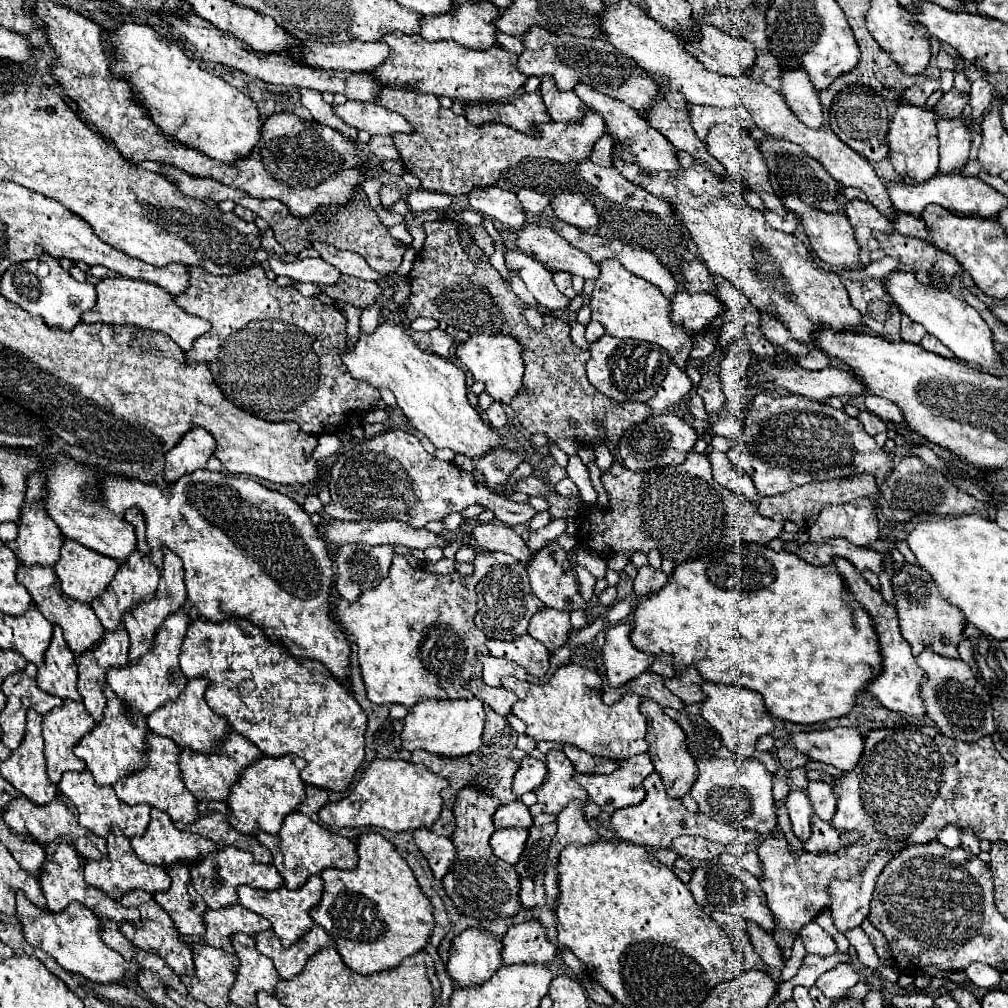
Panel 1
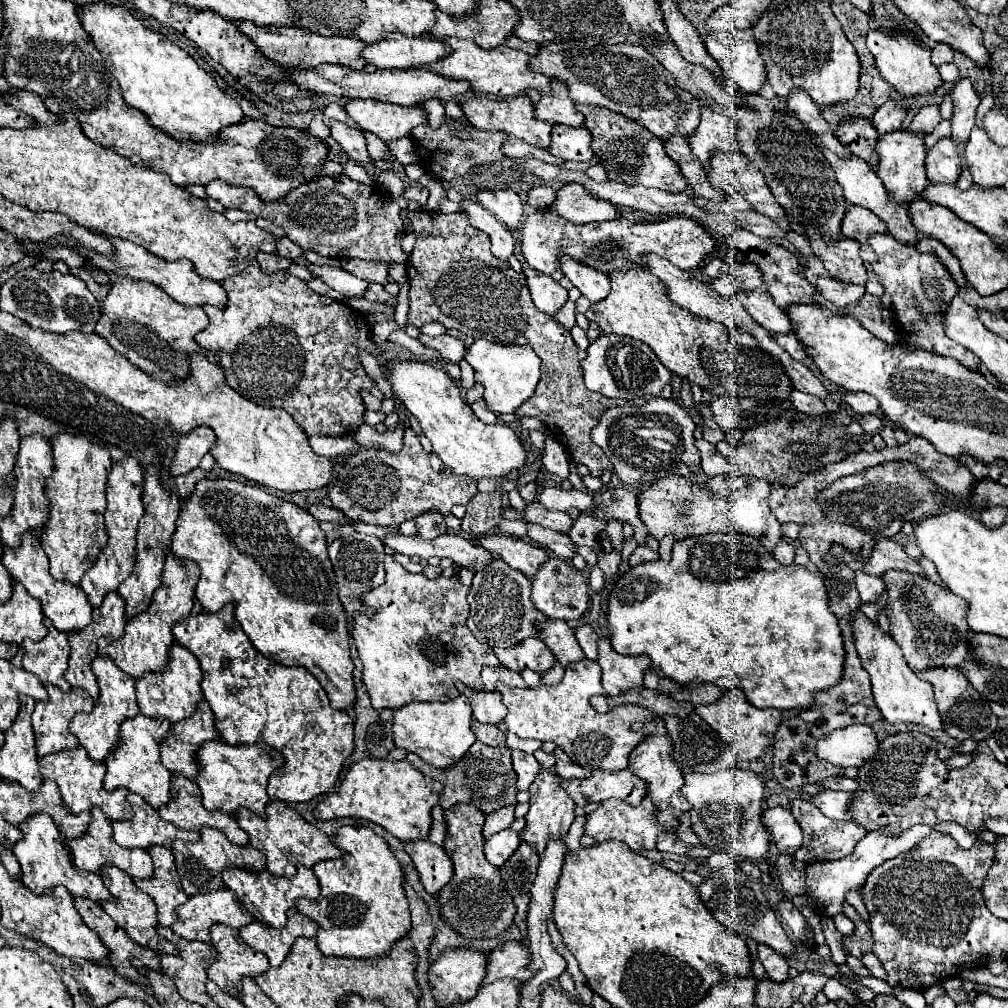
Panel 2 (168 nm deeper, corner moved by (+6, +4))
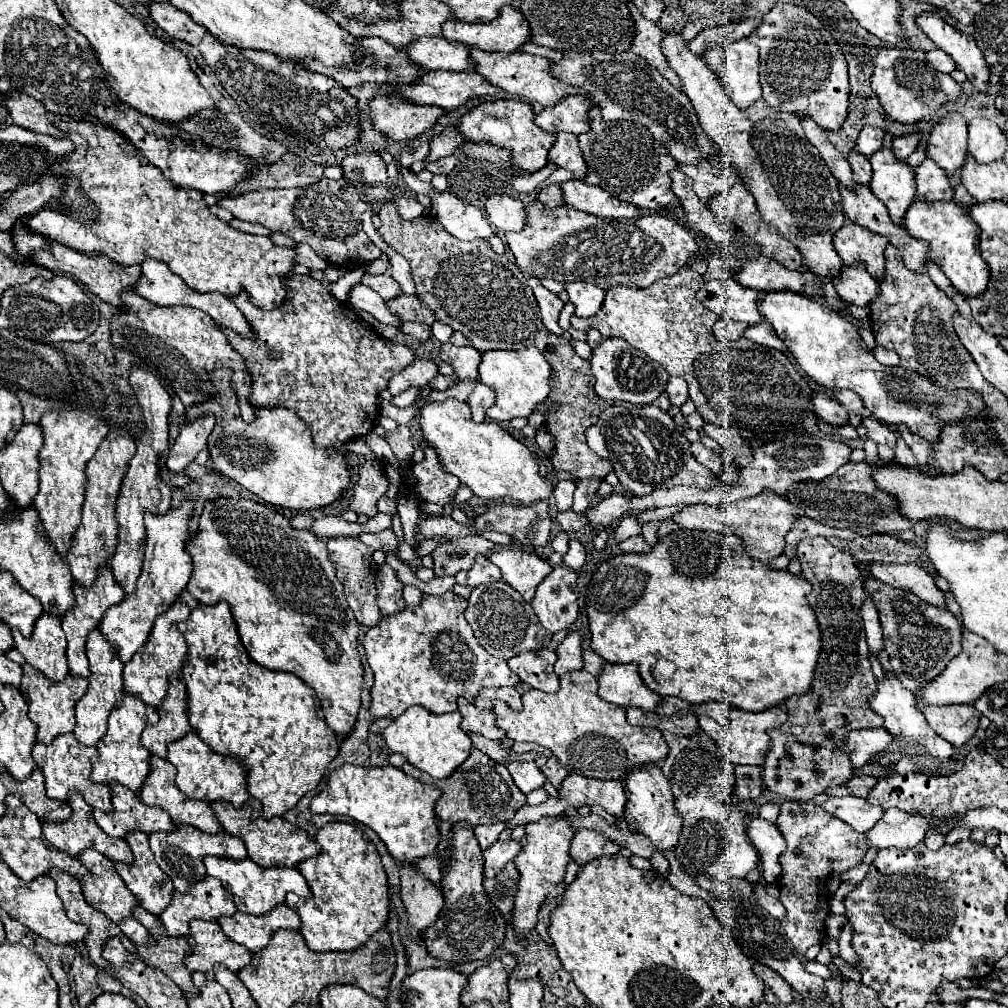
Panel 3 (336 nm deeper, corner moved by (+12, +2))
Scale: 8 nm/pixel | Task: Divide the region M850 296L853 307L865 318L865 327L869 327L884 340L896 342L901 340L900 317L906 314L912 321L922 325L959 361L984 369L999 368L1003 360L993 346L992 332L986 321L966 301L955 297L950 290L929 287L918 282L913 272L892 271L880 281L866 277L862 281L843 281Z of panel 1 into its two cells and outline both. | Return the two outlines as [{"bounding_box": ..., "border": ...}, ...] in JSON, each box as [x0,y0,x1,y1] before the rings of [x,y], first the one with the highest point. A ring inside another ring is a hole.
[{"bounding_box":[879,271,1003,369],"border":[[[892,271],[879,283],[902,314],[906,314],[912,321],[922,325],[930,335],[937,337],[959,361],[984,369],[999,368],[1003,365],[1003,360],[993,346],[992,332],[986,321],[972,306],[955,297],[950,290],[922,285],[913,272],[906,271]]]},{"bounding_box":[843,277,901,342],"border":[[[870,277],[862,281],[843,281],[853,307],[865,318],[865,327],[869,327],[884,340],[896,342],[901,340],[901,312],[891,300],[881,283]]]}]

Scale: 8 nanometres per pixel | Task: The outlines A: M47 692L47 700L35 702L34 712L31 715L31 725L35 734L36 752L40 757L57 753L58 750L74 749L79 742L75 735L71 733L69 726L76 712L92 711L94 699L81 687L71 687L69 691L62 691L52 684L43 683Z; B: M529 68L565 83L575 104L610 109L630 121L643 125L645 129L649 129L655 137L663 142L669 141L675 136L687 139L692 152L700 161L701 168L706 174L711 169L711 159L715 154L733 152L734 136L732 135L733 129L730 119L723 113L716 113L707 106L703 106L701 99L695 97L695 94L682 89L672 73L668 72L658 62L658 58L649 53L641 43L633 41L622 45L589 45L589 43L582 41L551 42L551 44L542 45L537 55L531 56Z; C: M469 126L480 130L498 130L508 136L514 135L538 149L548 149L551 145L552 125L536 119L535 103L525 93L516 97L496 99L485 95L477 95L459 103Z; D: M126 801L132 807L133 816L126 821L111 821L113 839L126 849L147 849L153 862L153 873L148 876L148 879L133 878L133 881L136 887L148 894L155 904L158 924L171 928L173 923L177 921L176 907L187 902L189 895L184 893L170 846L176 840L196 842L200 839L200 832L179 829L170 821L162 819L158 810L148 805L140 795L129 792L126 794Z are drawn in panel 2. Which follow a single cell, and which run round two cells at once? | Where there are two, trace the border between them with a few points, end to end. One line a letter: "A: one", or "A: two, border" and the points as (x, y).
A: one
B: two, border (702, 105), (699, 111), (700, 117), (697, 126), (686, 138)
C: one
D: two, border (169, 848), (161, 844), (151, 844), (147, 850)

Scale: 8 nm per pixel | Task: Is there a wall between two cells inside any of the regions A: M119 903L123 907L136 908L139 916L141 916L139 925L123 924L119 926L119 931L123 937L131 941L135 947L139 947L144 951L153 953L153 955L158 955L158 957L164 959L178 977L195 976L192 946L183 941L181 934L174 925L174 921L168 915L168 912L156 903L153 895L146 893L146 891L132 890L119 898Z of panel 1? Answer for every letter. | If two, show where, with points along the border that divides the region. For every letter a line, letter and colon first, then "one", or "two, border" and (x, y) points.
A: one

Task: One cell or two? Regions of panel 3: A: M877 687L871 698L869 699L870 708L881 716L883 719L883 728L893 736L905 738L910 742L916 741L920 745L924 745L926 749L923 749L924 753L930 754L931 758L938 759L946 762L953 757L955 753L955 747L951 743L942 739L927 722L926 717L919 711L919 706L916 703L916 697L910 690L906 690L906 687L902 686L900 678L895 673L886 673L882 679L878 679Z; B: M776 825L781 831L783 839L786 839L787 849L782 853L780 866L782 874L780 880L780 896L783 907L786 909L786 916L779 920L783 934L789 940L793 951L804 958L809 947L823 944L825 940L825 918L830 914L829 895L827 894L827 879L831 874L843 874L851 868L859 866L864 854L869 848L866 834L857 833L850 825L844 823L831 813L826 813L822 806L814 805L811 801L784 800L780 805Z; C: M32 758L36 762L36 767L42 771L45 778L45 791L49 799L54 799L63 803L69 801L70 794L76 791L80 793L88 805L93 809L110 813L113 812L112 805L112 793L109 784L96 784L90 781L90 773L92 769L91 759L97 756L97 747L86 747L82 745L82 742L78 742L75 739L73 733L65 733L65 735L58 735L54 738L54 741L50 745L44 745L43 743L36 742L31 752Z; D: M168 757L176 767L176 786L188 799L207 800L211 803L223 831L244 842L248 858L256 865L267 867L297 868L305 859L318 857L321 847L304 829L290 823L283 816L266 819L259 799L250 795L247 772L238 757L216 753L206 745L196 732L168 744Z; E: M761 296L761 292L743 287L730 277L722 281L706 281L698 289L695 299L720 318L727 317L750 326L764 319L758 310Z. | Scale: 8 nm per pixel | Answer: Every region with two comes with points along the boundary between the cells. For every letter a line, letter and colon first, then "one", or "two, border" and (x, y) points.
A: one
B: one
C: one
D: two, border (250, 795), (237, 808), (223, 799), (215, 800), (211, 804)
E: one

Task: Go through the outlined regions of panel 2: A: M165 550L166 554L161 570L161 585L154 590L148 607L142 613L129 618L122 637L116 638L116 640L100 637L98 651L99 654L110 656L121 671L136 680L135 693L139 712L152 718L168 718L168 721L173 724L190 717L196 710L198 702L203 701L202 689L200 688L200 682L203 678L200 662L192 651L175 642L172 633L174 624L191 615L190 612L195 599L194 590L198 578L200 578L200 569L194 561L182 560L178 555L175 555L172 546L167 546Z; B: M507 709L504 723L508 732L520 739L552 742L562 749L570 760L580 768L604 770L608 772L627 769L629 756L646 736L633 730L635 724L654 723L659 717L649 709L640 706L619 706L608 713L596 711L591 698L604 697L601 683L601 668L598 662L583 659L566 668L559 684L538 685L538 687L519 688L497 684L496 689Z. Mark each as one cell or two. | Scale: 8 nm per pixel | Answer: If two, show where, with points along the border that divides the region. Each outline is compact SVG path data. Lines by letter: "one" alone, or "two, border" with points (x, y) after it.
A: two, border (174, 642), (167, 653), (166, 666), (160, 671), (145, 672), (136, 680)
B: one

